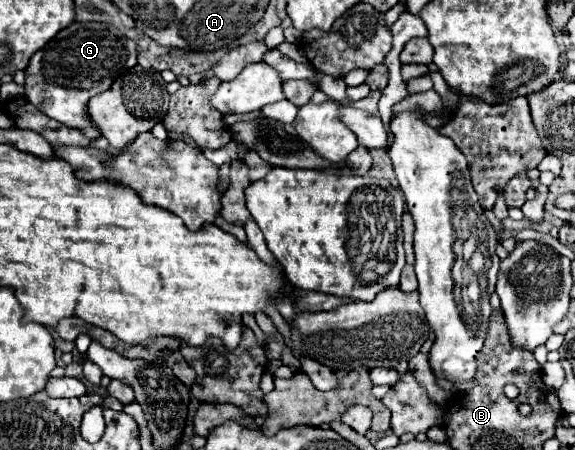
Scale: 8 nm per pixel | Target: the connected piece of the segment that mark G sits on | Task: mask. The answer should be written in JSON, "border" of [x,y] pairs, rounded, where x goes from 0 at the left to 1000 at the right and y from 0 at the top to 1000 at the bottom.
{"border":[[[127,49],[110,62],[78,107],[57,120],[43,169],[43,204],[47,222],[61,231],[85,262],[141,289],[151,307],[165,311],[176,302],[172,284],[155,267],[151,227],[190,200],[190,187],[203,178],[203,169],[238,142],[238,107],[235,93],[217,84],[210,67],[186,49]]]}

